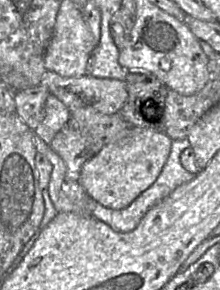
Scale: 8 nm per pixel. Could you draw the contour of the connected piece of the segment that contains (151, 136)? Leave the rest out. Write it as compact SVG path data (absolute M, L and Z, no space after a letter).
M131 126L125 136L106 145L83 164L78 181L87 194L103 206L123 209L156 181L171 145L172 140L164 131Z

